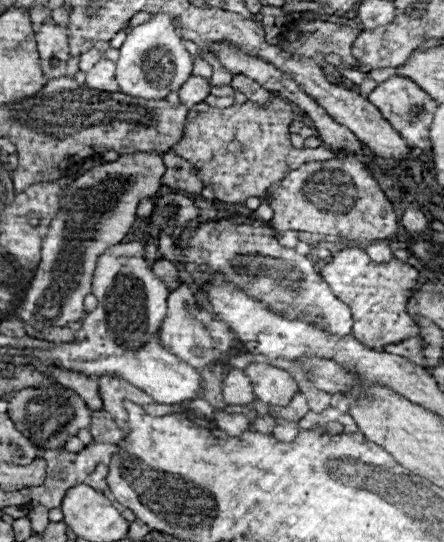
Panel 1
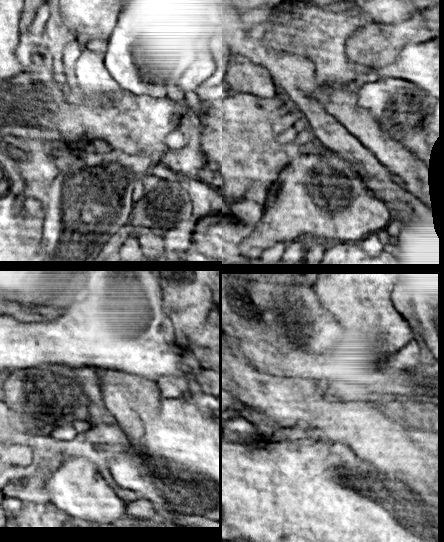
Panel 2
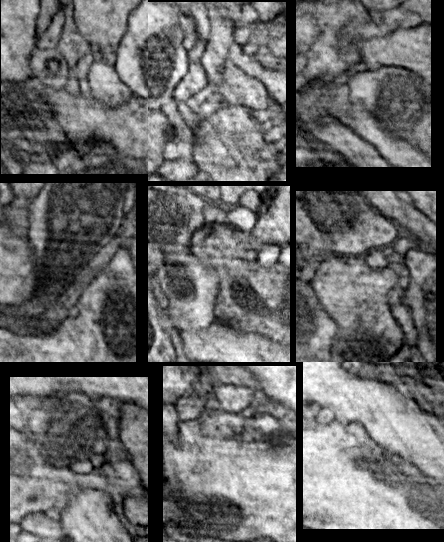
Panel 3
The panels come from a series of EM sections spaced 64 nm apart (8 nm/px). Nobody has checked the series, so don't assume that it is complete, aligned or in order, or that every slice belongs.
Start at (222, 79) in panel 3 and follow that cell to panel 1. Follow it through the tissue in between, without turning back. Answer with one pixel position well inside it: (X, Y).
(253, 92)

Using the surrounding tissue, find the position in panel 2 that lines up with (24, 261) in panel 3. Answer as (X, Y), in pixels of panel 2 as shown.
(38, 253)

